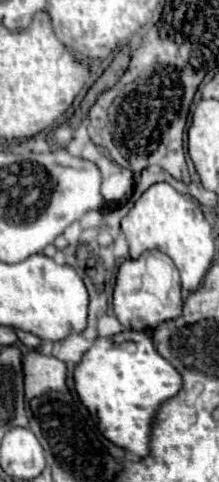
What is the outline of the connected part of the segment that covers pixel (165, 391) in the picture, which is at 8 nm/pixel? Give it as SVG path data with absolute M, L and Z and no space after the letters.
M124 330L124 332L108 336L108 338L98 338L92 344L92 348L82 356L82 360L74 368L74 386L76 386L80 402L88 410L92 410L92 406L96 408L98 430L102 432L102 436L106 440L110 440L118 448L132 452L136 456L148 456L148 452L150 452L150 448L148 448L148 444L150 444L150 418L154 416L154 412L158 410L158 406L164 400L178 394L178 390L182 388L182 378L176 372L176 368L172 364L168 364L156 352L156 348L146 332Z

